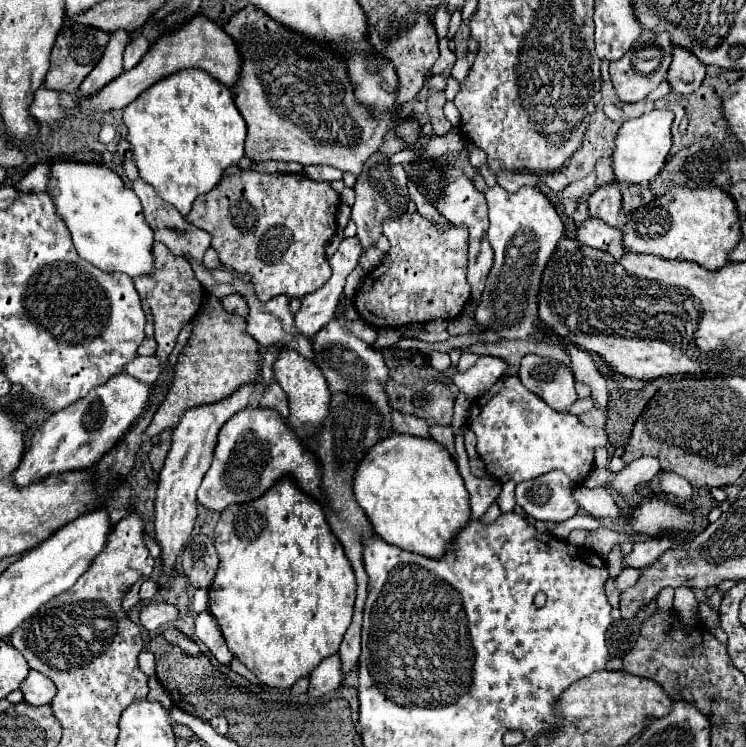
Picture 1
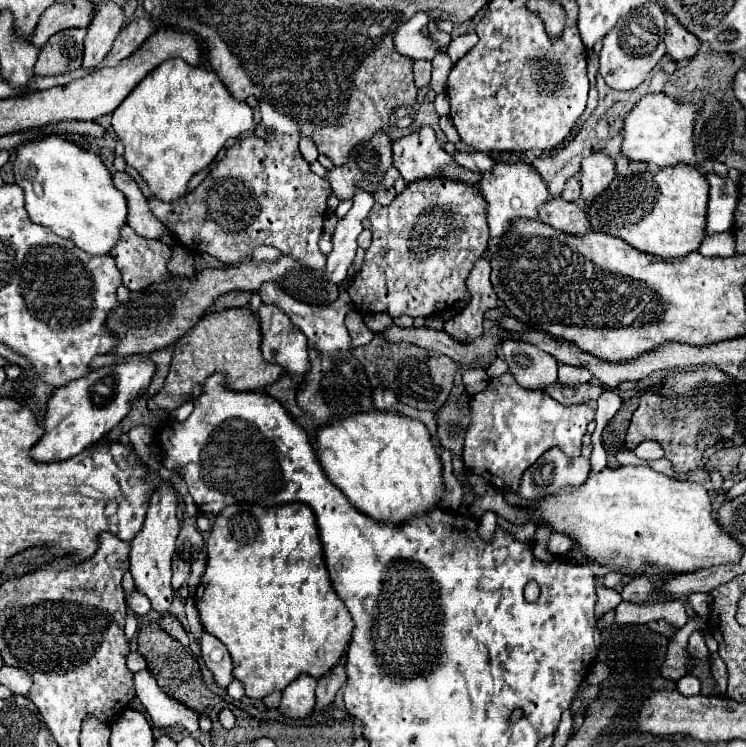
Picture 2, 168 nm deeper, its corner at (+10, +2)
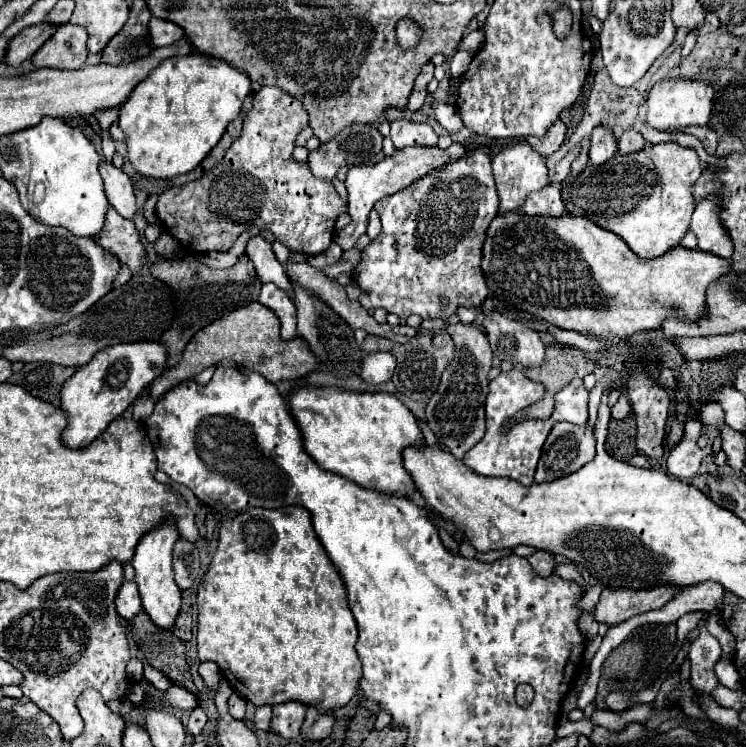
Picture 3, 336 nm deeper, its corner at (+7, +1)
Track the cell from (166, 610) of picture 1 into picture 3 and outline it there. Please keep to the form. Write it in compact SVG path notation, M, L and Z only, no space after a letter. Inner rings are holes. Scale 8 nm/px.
M124 582L116 598L116 610L126 620L134 620L136 614L142 610L142 600L140 600L136 582Z

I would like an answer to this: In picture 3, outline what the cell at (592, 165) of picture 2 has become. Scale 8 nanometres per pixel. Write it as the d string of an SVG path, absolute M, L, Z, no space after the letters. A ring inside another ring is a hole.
M598 126L592 132L592 146L590 146L590 166L598 168L606 162L610 162L616 154L616 138L612 132L604 130L602 126Z

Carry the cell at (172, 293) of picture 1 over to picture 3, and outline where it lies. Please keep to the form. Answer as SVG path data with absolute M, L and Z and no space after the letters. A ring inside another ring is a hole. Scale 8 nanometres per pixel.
M114 208L108 210L108 218L104 230L94 238L104 250L114 254L120 264L128 266L132 274L140 272L148 266L148 252L142 244L142 236L138 234L134 222L128 222Z

